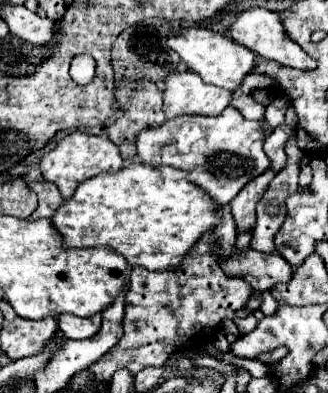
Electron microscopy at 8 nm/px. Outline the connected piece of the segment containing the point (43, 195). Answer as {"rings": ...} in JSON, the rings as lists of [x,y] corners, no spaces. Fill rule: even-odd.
{"rings":[[[45,180],[43,182],[31,182],[29,188],[35,190],[37,198],[39,198],[39,206],[31,214],[33,218],[51,218],[53,212],[57,210],[57,206],[63,204],[63,198],[61,198],[61,194],[53,182],[45,182]]]}

